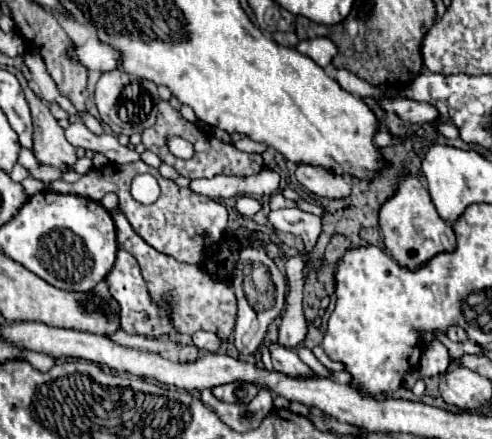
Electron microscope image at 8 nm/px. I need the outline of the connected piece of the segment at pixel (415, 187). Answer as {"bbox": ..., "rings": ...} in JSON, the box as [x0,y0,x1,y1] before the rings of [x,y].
{"bbox":[380,177,456,271],"rings":[[[406,177],[398,193],[388,199],[380,209],[380,229],[384,233],[384,245],[390,255],[408,271],[418,271],[434,255],[456,251],[456,235],[452,225],[448,225],[436,211],[428,191],[422,187],[420,179]]]}

